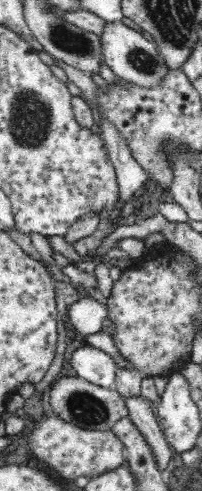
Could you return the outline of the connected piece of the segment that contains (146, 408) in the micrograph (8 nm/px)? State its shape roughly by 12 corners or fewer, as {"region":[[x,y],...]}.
{"region":[[125,398],[129,418],[149,443],[160,471],[173,449],[150,400]]}

